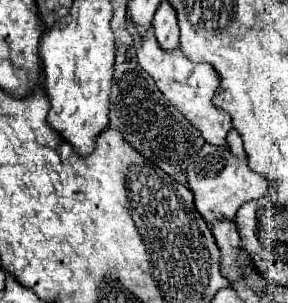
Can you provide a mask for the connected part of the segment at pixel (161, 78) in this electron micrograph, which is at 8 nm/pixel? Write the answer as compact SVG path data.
M127 19L127 29L129 29L129 33L135 39L135 49L137 49L139 65L153 77L157 89L183 113L183 117L187 117L187 121L201 133L201 137L205 139L205 143L217 145L217 147L227 147L227 133L231 131L231 117L223 109L217 109L211 103L211 97L215 95L215 89L217 89L217 85L221 81L217 77L217 73L213 71L213 67L189 61L181 53L181 49L177 49L173 53L163 51L159 47L155 35L153 35L153 29L149 29L141 37L137 33L137 29L135 29L135 25L129 19Z

